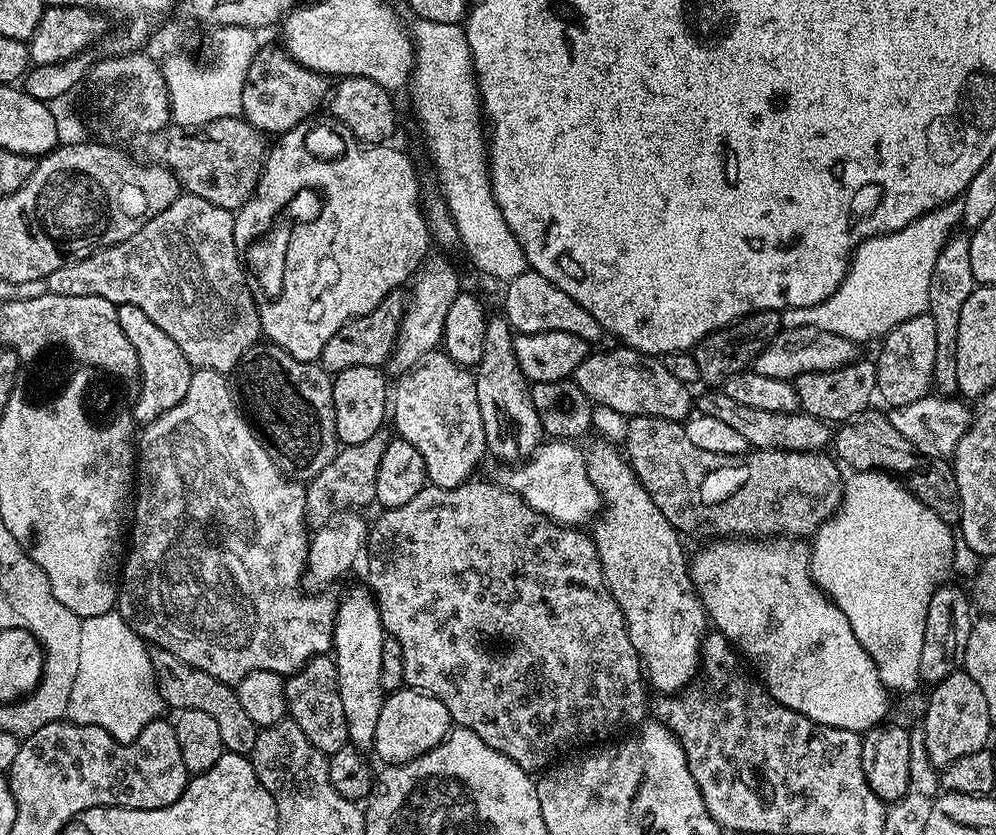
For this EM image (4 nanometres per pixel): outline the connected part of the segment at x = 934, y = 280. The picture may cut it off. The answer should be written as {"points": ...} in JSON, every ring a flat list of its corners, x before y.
{"points":[[953,234,942,246,938,254,938,262,934,262,934,274,930,274,930,298,926,315,934,318,934,330,938,341,932,375,932,388,935,395,955,397,958,393,958,362,956,361,958,318,962,318,962,306,966,306,966,298,970,298,975,287,977,283,974,270,970,270,970,239,967,235]]}

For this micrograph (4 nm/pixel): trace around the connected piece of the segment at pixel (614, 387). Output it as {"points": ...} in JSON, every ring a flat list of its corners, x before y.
{"points":[[615,346,605,352,593,351,577,366,574,381,593,405,610,406,626,417,653,416,667,420,688,419,694,412,694,396,689,385,678,382,666,371,663,359,647,356,633,348]]}

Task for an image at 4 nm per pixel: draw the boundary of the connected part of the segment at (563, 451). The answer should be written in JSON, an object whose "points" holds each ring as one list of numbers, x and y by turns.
{"points":[[559,438,541,443,529,459,515,467,501,467,499,483,521,496,531,508,549,516,551,520,569,526,584,526,584,523,587,525,601,511,602,505,598,490,588,477,585,453,579,452,575,446,575,443]]}

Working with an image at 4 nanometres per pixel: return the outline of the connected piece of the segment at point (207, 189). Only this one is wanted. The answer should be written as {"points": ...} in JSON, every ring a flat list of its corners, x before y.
{"points":[[240,116,216,119,200,133,184,132,177,124,143,137,145,159,171,170,189,194,228,211,239,210,257,191,266,159,265,133]]}

